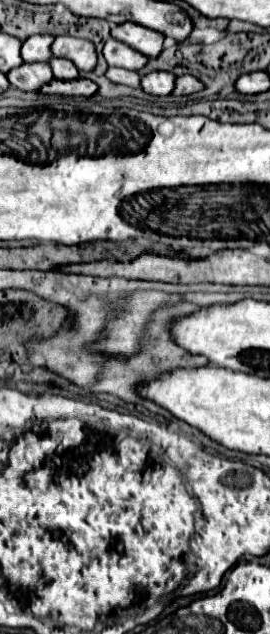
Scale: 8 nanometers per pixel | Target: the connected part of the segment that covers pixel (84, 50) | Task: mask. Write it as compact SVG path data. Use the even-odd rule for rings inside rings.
M71 35L55 37L51 51L53 51L53 57L71 59L79 71L87 73L97 67L95 45L89 39L79 39L79 37L71 37Z

